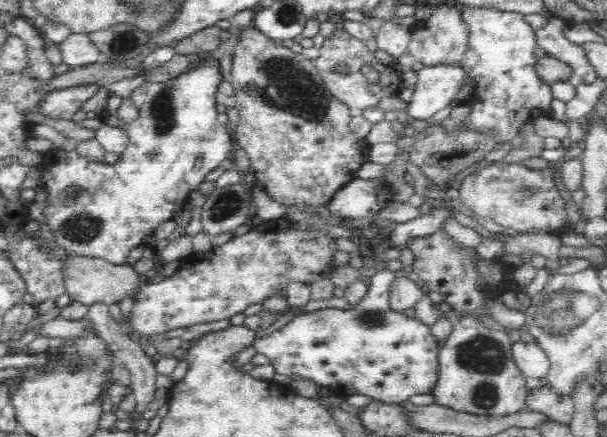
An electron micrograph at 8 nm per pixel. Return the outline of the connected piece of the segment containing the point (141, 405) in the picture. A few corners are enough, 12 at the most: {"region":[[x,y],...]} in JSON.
{"region":[[104,302],[85,316],[103,335],[116,366],[130,373],[141,419],[156,392],[154,361]]}

